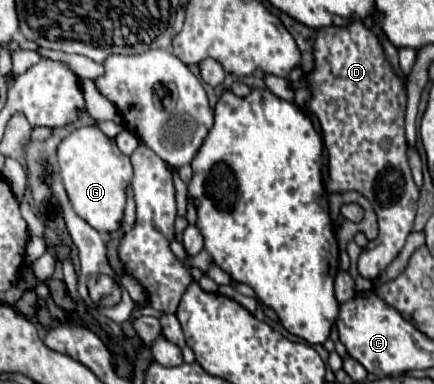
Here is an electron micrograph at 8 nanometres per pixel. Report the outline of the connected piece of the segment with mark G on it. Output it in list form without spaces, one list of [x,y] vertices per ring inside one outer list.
[[[80,126],[58,144],[58,166],[76,214],[98,232],[118,230],[126,206],[126,184],[132,178],[132,164],[118,150],[114,138],[108,138],[98,126]]]

